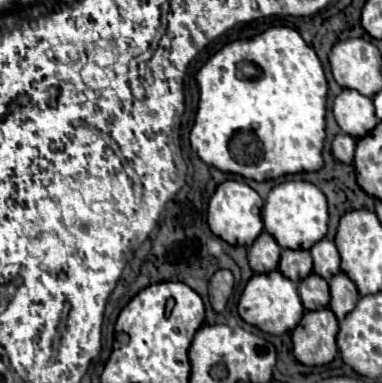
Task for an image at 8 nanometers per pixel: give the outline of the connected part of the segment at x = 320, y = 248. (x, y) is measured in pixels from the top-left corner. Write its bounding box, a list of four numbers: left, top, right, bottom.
[309,239,339,281]

